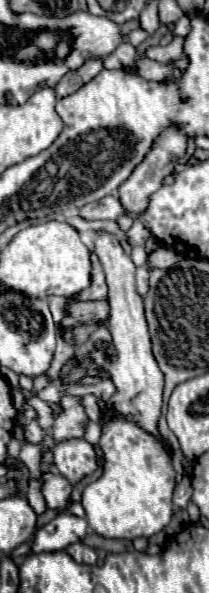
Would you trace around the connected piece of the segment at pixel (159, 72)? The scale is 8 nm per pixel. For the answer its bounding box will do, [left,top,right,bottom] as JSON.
[134,57,189,82]

